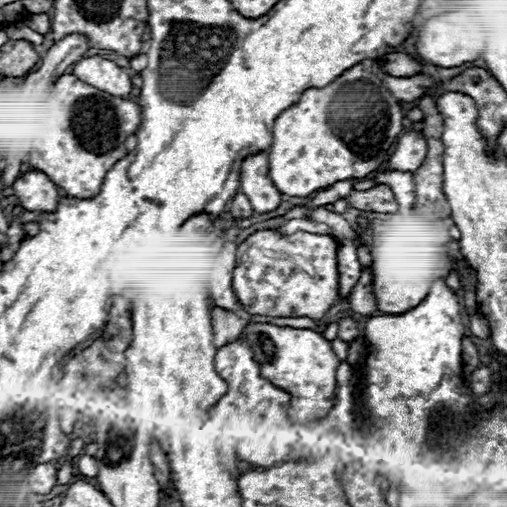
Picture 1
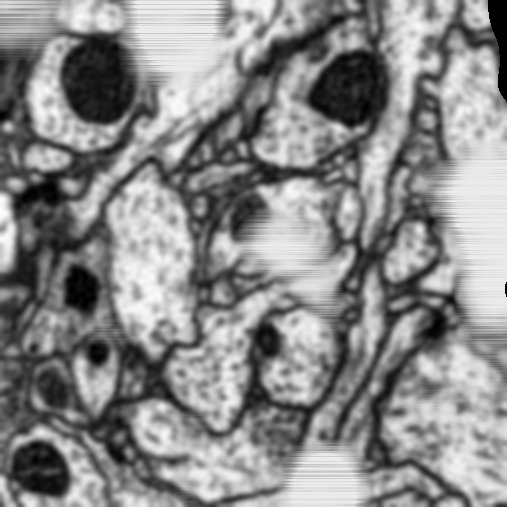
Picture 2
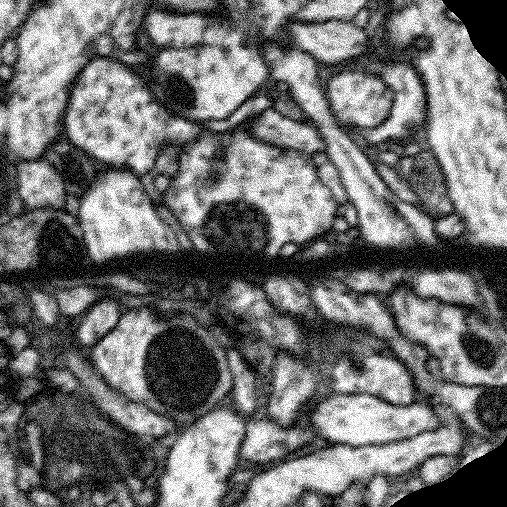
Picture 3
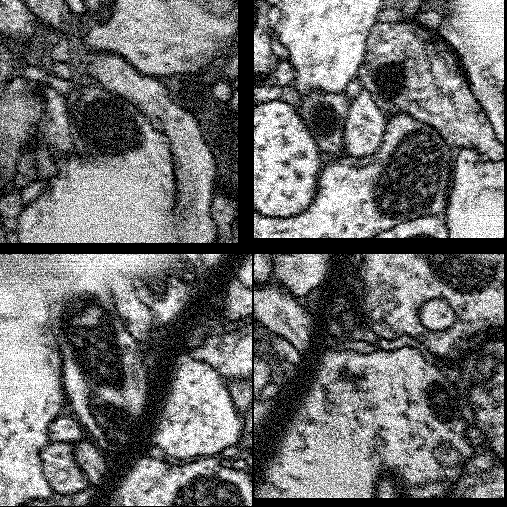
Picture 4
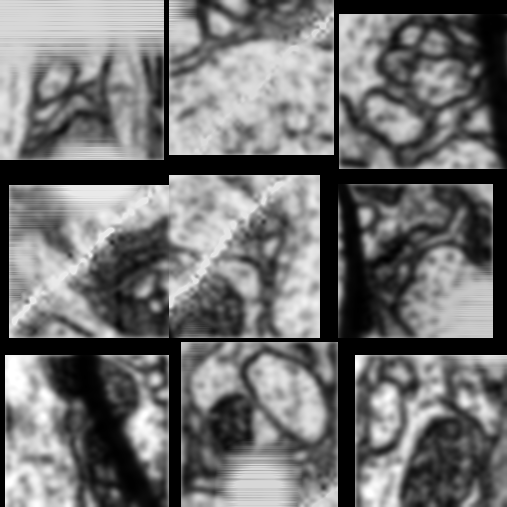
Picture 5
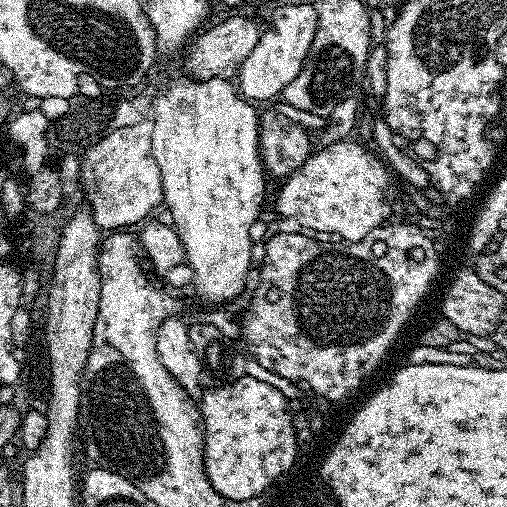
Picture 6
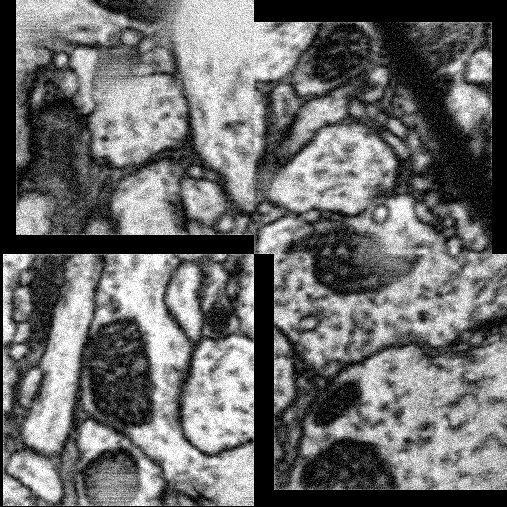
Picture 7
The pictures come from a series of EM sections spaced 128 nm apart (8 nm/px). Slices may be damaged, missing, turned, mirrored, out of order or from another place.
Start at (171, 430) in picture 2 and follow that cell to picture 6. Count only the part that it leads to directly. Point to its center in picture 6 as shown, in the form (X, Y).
(142, 425)

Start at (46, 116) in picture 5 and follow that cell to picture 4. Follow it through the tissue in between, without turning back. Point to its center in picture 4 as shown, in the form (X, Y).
(115, 134)

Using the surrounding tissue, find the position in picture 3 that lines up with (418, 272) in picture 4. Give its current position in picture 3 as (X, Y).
(255, 183)

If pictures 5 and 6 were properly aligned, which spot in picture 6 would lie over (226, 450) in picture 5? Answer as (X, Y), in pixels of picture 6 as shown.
(340, 94)

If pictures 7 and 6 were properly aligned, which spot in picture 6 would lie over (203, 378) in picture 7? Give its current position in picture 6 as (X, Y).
(208, 419)

